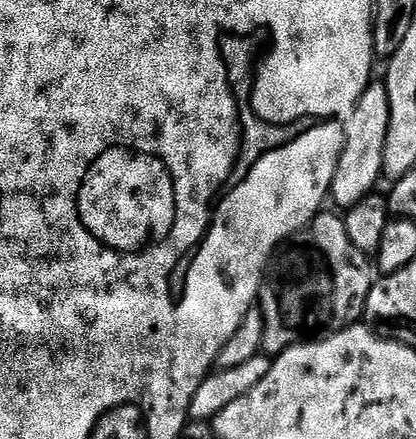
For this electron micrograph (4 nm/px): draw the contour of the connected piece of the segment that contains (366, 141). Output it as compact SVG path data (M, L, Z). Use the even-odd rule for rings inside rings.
M374 81L366 87L357 107L345 126L345 144L333 175L331 198L349 209L358 204L364 196L371 194L379 177L383 174L384 145L387 143L390 124L390 102L385 82Z

